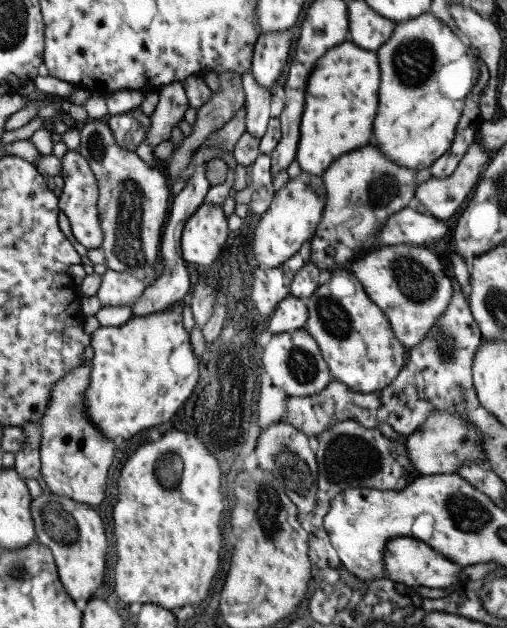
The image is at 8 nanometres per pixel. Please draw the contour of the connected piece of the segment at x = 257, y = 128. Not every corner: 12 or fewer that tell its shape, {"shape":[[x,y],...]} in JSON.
{"shape":[[250,70],[240,75],[245,128],[260,138],[269,122],[271,91]]}

